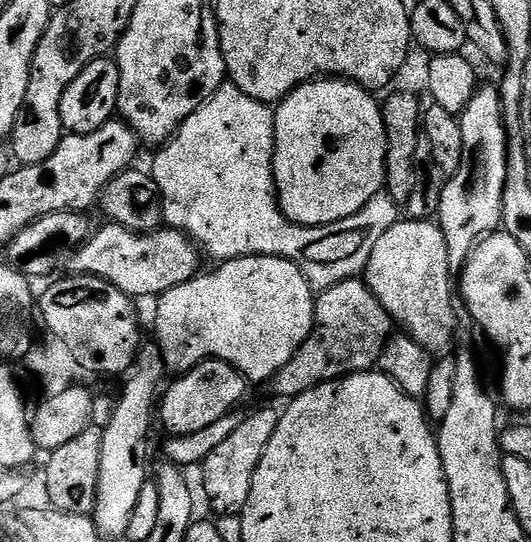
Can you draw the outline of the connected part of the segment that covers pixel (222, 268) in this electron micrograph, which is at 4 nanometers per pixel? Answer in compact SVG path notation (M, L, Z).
M247 256L225 260L213 272L205 271L190 282L162 293L156 304L156 337L165 369L183 374L209 358L224 360L237 368L250 382L271 381L312 330L316 315L314 289L294 262L277 256Z

